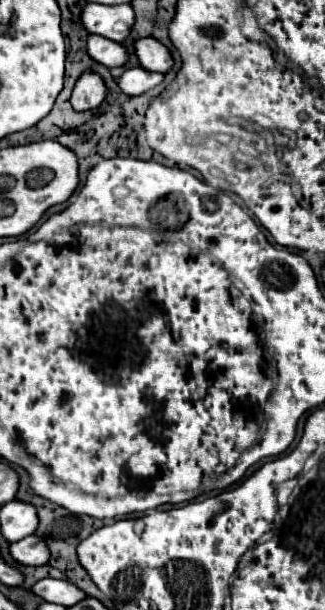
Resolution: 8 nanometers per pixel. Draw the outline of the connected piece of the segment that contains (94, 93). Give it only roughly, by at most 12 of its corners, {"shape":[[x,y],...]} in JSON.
{"shape":[[95,73],[75,83],[71,105],[89,111],[105,99],[105,83]]}

